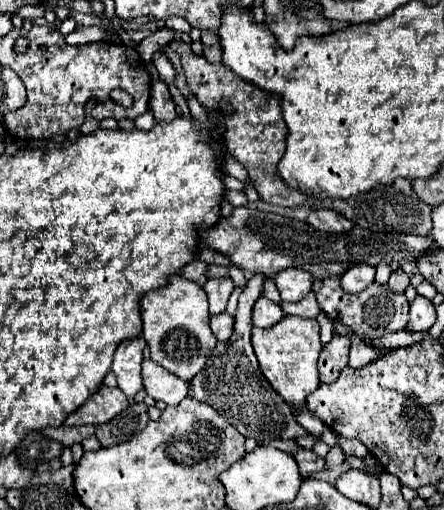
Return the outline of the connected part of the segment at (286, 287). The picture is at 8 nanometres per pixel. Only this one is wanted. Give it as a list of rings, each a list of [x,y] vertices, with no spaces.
[[[284,269],[274,277],[282,301],[300,301],[310,293],[312,281],[314,277],[304,269]]]

